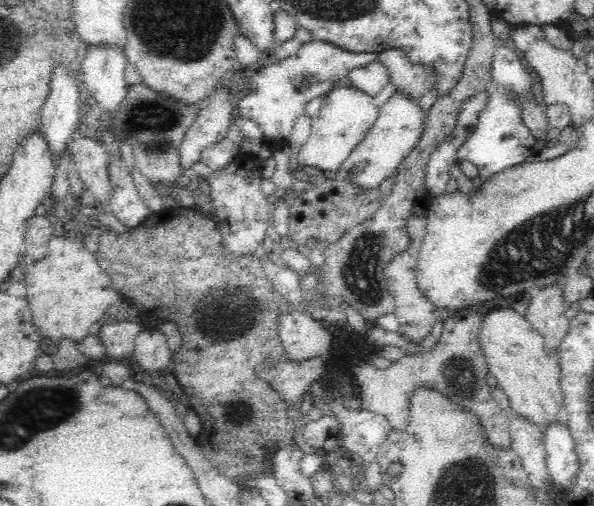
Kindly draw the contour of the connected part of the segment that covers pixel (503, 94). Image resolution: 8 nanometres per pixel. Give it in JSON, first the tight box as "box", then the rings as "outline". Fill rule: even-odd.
{"box":[451,45,538,193],"outline":[[[497,45],[491,65],[491,81],[486,90],[490,95],[488,105],[478,116],[478,123],[472,133],[459,147],[456,161],[452,163],[451,167],[451,177],[458,182],[457,189],[462,193],[474,193],[493,176],[514,167],[514,165],[533,160],[538,151],[535,145],[536,139],[524,124],[520,112],[522,101],[535,102],[532,80],[513,47]],[[461,161],[470,161],[478,169],[476,179],[470,179],[462,173]]]}

